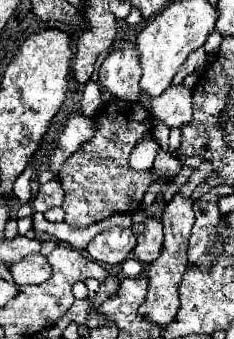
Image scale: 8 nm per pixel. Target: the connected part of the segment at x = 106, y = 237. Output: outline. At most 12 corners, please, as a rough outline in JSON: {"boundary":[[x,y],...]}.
{"boundary":[[114,226],[92,238],[96,262],[120,264],[136,246],[130,228]]}

